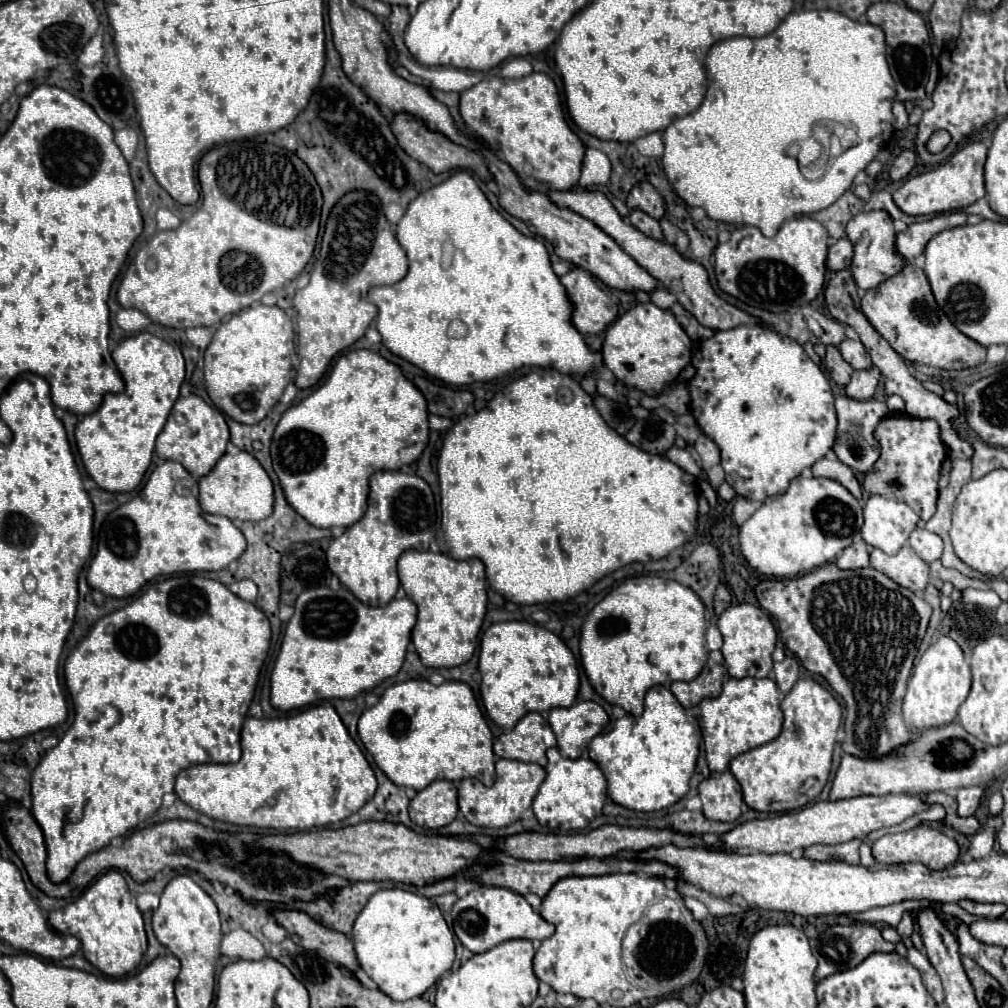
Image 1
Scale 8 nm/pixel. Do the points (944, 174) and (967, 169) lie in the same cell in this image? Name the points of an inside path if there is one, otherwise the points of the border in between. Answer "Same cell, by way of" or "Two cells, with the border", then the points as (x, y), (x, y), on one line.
Same cell, by way of (952, 174)

